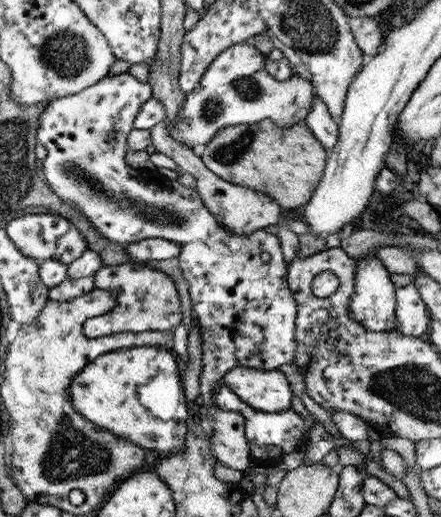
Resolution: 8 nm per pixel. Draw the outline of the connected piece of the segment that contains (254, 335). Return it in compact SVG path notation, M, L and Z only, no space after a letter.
M117 73L103 78L97 85L90 86L71 96L63 96L56 98L49 103L47 110L41 116L41 126L38 130L38 142L41 143L47 151L47 156L43 160L43 170L46 171L47 182L53 187L55 194L63 203L69 204L75 209L79 209L85 217L89 219L89 225L93 229L97 229L101 235L105 235L109 241L131 245L137 242L146 241L147 239L159 238L166 239L173 243L179 244L182 248L178 254L179 268L183 272L183 277L189 283L190 299L192 302L192 310L198 318L198 327L201 330L201 339L203 339L202 364L203 368L200 377L200 393L203 398L208 401L212 399L214 392L221 385L221 380L235 367L251 367L259 370L278 369L282 364L289 364L294 361L295 352L297 352L297 343L295 343L296 332L296 314L297 303L293 300L292 290L287 288L287 268L285 268L285 258L283 258L283 250L279 244L279 238L275 234L265 232L264 229L249 236L239 236L231 234L222 223L220 223L213 212L209 210L206 203L203 203L202 195L197 189L187 188L177 179L171 180L163 173L151 175L150 172L133 168L126 163L125 155L129 151L129 134L134 129L134 121L137 120L140 108L146 104L153 96L153 87L149 83L143 83L133 77L131 73Z

